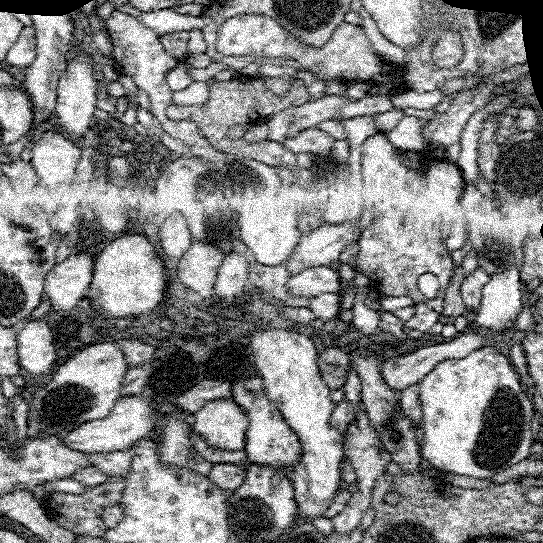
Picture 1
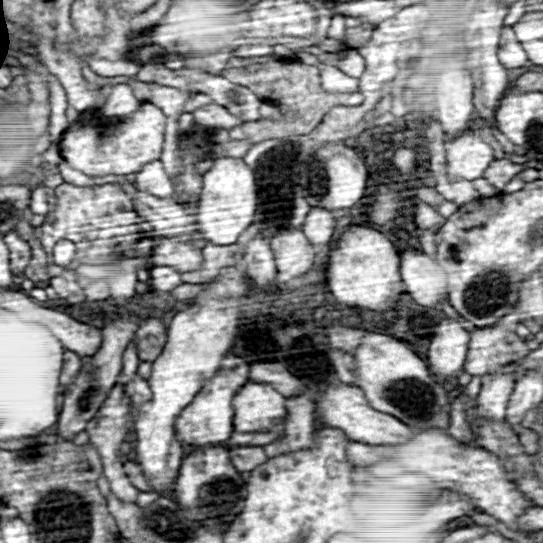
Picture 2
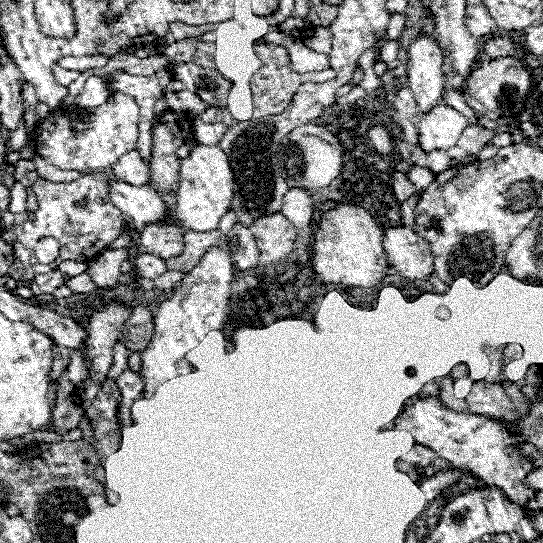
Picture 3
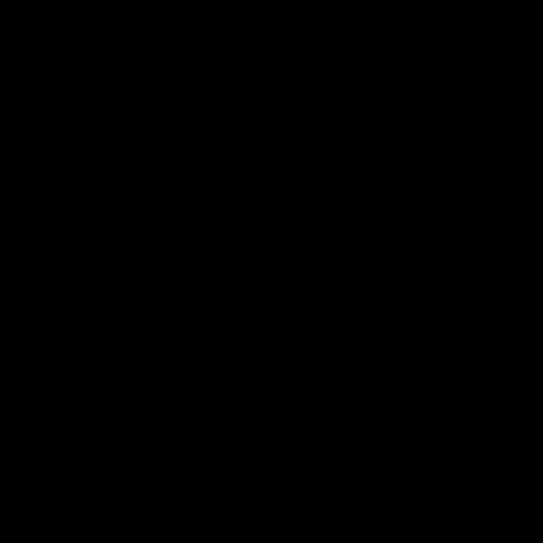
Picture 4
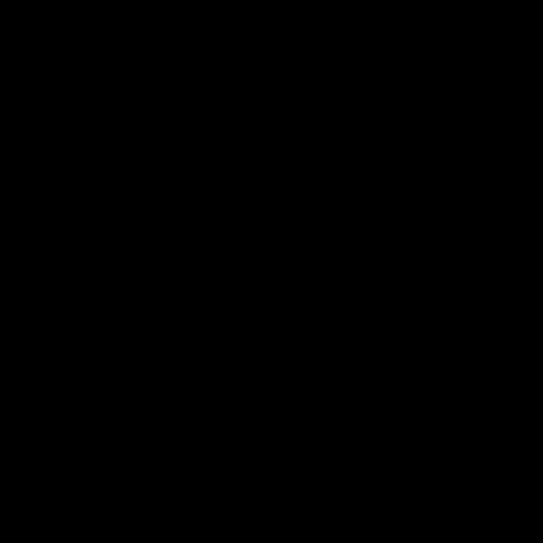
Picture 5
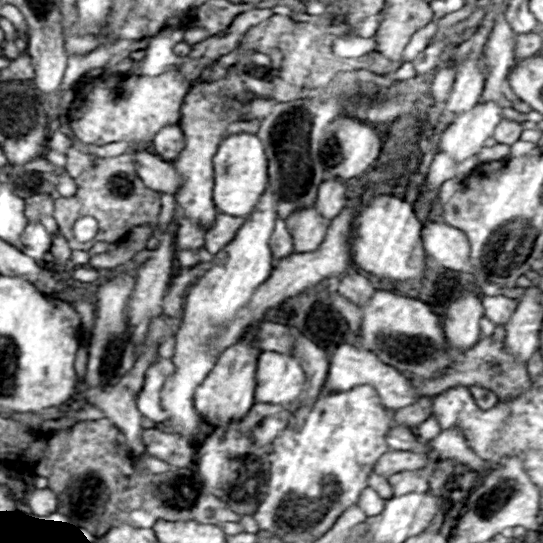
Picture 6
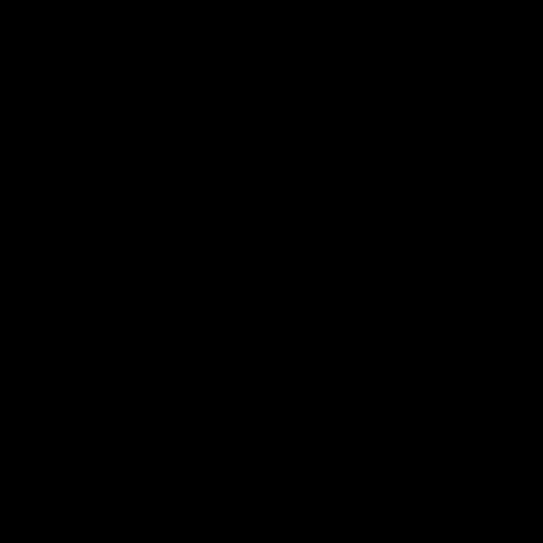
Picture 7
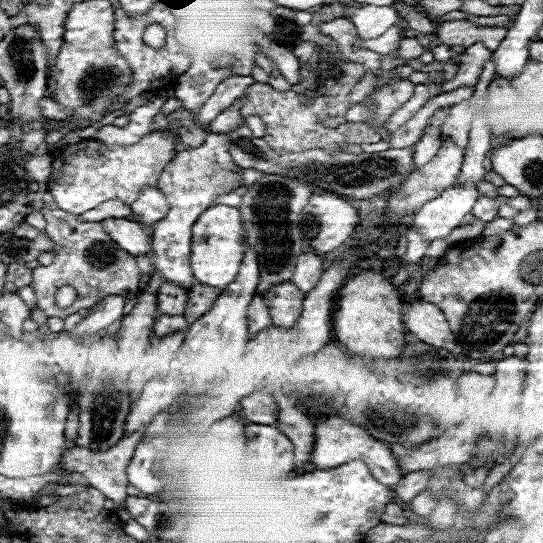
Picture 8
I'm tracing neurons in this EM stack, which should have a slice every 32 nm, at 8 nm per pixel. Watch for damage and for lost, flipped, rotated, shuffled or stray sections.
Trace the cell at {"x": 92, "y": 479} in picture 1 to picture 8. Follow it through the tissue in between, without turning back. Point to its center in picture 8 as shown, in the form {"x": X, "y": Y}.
{"x": 424, "y": 506}

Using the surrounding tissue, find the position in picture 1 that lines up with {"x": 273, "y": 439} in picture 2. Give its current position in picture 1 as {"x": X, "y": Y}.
{"x": 203, "y": 455}

